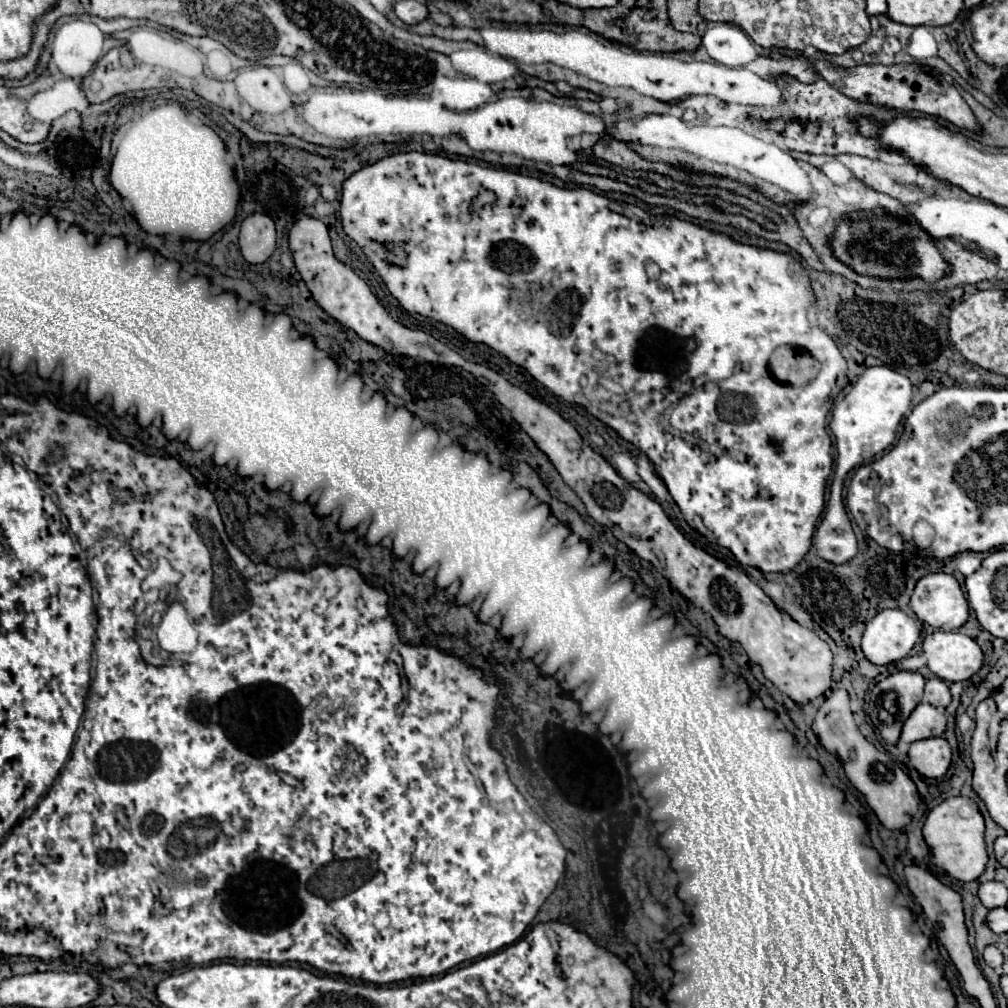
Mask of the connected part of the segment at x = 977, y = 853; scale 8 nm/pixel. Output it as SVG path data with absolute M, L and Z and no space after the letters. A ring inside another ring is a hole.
M954 796L954 798L940 802L926 816L922 832L924 832L924 840L932 854L930 856L932 864L936 864L948 876L962 880L962 882L972 882L980 878L980 874L986 868L988 854L984 846L984 818L974 800Z

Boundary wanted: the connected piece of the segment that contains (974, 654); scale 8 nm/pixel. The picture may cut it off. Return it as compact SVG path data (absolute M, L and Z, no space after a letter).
M934 632L924 638L924 656L928 668L946 682L972 678L982 666L980 646L960 632Z

